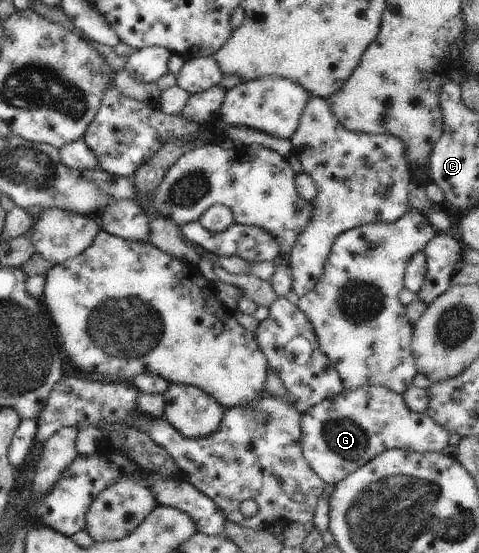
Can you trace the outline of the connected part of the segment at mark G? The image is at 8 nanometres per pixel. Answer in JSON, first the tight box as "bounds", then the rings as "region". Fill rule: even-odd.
{"bounds":[300,386,448,486],"region":[[[372,386],[346,389],[338,395],[325,399],[314,407],[307,408],[300,417],[302,429],[302,455],[310,465],[310,469],[322,479],[325,484],[335,486],[341,479],[348,477],[368,461],[391,449],[412,450],[416,453],[441,452],[448,445],[448,431],[440,427],[430,415],[425,412],[410,411],[404,403],[404,397],[390,391],[388,387]]]}

